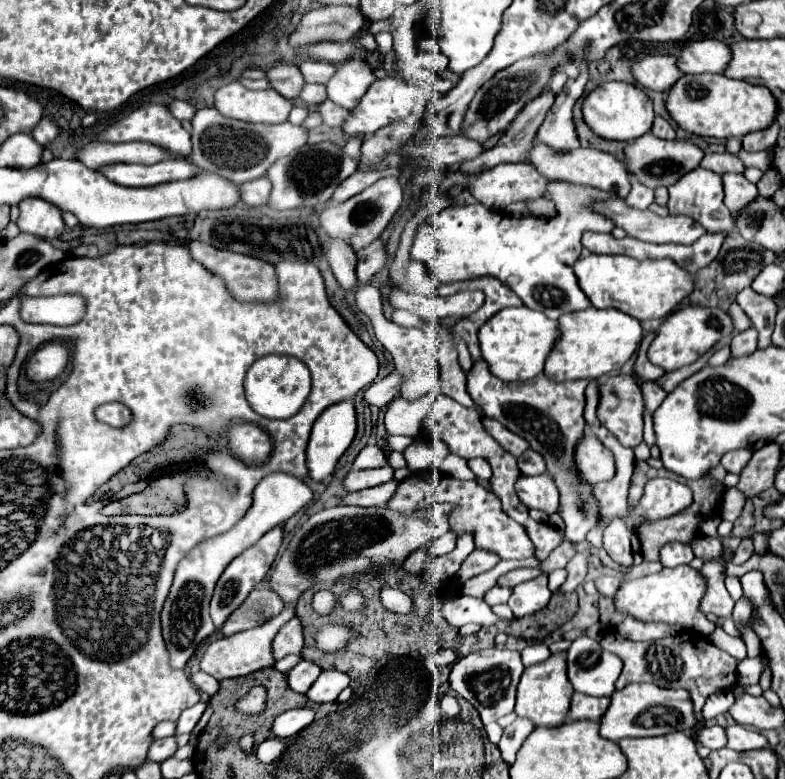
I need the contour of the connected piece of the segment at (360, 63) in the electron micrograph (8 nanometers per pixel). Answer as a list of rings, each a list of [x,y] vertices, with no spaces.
[[[348,59],[348,63],[336,65],[336,73],[326,83],[328,99],[344,109],[352,109],[374,81],[376,75],[366,59]]]

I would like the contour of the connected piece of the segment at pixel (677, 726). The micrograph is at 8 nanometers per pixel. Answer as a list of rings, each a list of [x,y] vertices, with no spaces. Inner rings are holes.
[[[632,683],[622,691],[614,691],[612,703],[600,719],[600,735],[610,741],[620,741],[624,737],[654,737],[674,731],[688,733],[696,723],[698,719],[692,711],[692,699],[688,691],[668,691],[652,683]]]

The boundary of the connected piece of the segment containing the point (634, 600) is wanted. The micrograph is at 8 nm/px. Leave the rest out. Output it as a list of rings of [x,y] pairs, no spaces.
[[[680,565],[674,569],[662,569],[656,575],[648,575],[634,581],[624,581],[616,593],[616,607],[620,611],[628,611],[628,615],[640,621],[664,621],[664,623],[680,623],[684,629],[700,631],[702,635],[710,635],[714,625],[700,611],[700,599],[706,593],[706,579],[700,571],[690,565]]]

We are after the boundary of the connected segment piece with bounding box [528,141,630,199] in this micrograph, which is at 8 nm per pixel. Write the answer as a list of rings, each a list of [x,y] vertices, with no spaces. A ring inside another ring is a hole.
[[[536,141],[528,155],[528,163],[536,167],[536,171],[540,171],[540,175],[544,175],[546,179],[560,179],[560,181],[570,181],[580,185],[592,185],[604,191],[616,191],[622,199],[630,193],[630,179],[624,163],[616,159],[612,153],[600,149],[578,147],[576,151],[552,151],[552,147],[546,147],[544,143]]]

